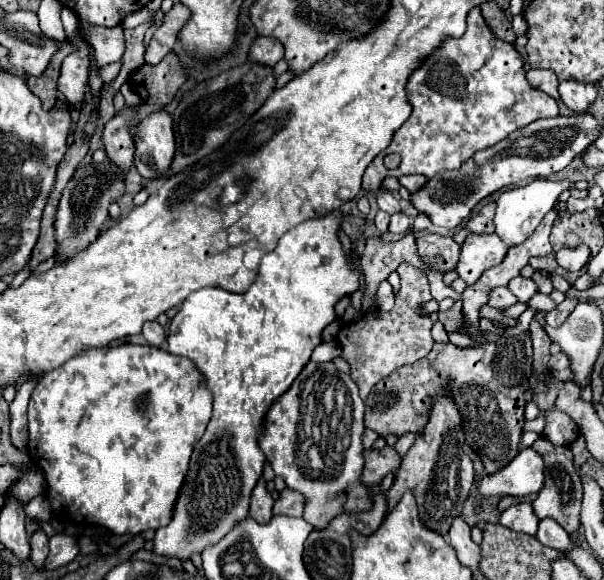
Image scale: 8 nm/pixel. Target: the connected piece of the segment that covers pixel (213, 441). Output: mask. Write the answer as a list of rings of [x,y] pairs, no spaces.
[[[337,211],[299,224],[279,239],[273,251],[262,256],[258,278],[247,293],[232,293],[219,287],[200,289],[185,299],[181,311],[171,321],[167,335],[169,353],[189,357],[201,367],[199,371],[205,375],[207,387],[213,393],[213,417],[205,435],[193,449],[173,519],[167,527],[157,529],[155,533],[155,553],[191,557],[193,553],[201,553],[207,545],[217,543],[237,521],[249,517],[249,497],[265,465],[265,455],[257,445],[263,417],[269,405],[291,387],[295,377],[307,365],[315,345],[321,343],[323,329],[335,319],[335,303],[343,295],[347,297],[361,289],[361,271],[353,253],[345,253],[337,235],[339,229],[341,219]]]

